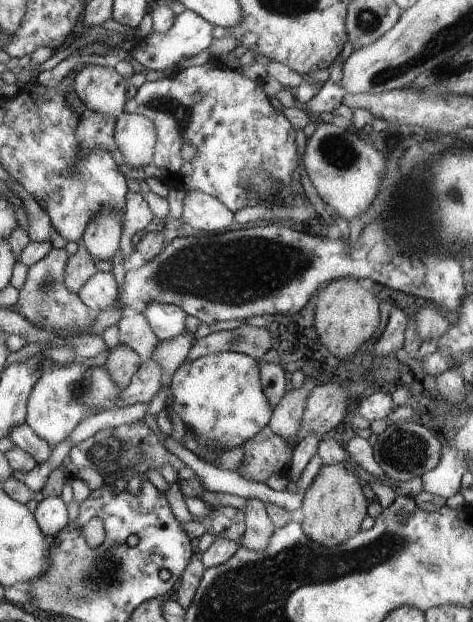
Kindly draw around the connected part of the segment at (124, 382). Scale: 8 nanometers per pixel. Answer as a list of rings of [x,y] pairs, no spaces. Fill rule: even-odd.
[[[119,344],[109,349],[107,362],[102,367],[110,373],[115,384],[124,389],[131,384],[132,376],[139,370],[139,355],[129,346]]]

